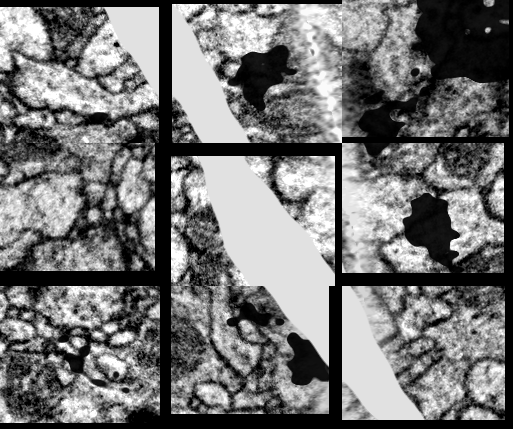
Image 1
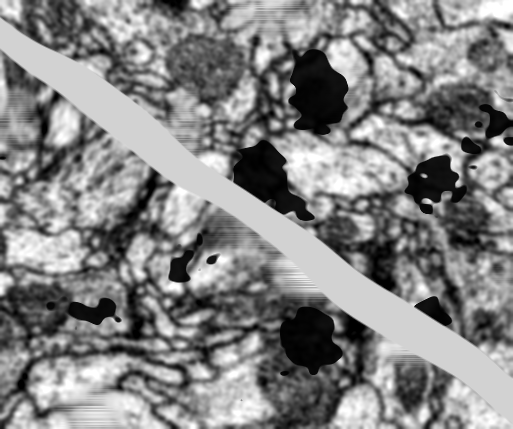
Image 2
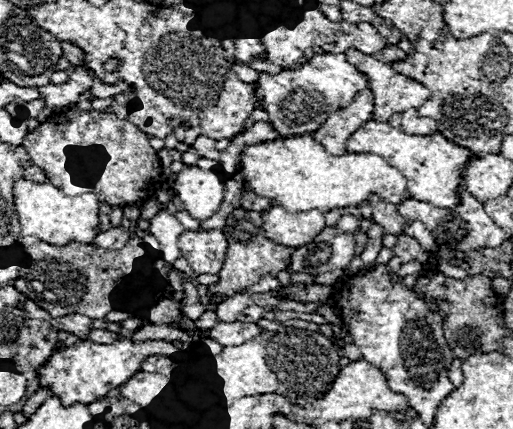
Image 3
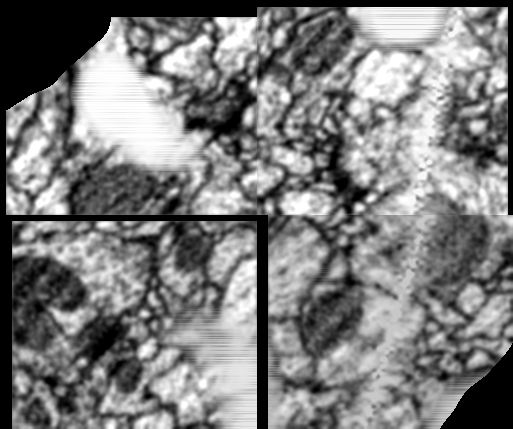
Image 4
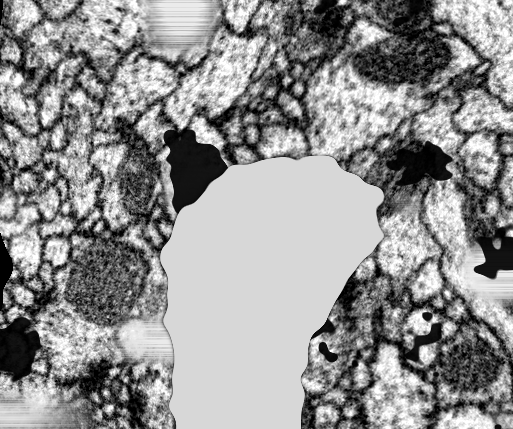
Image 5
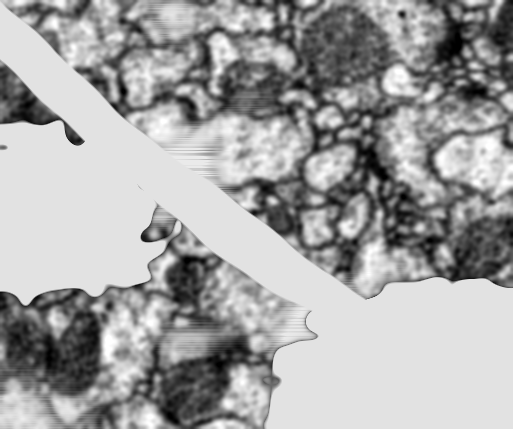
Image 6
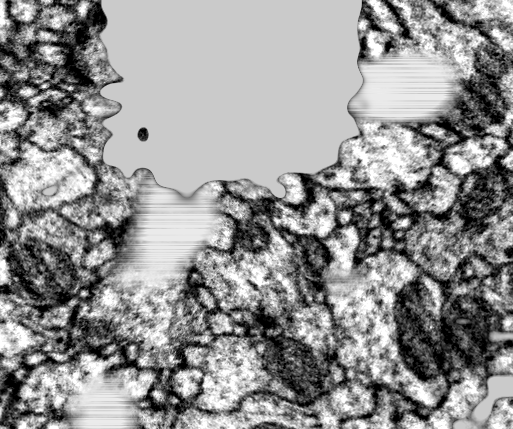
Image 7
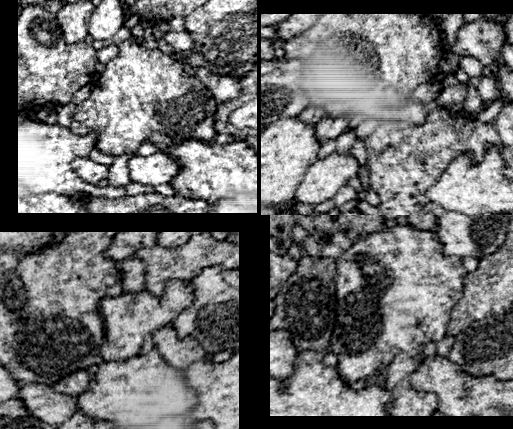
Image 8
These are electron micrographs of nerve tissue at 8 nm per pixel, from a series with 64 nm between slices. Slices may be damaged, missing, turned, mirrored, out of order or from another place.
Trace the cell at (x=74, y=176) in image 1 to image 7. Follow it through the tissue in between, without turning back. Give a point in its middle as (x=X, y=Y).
(x=42, y=177)

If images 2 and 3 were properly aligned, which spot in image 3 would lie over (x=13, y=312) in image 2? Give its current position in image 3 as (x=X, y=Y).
(x=33, y=295)

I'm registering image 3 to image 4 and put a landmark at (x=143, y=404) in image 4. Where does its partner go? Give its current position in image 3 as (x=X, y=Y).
(x=460, y=198)

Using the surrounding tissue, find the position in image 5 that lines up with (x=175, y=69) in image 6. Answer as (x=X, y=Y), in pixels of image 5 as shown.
(x=127, y=115)

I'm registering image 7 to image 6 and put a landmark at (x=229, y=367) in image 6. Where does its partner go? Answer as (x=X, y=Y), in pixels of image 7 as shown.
(x=265, y=341)

